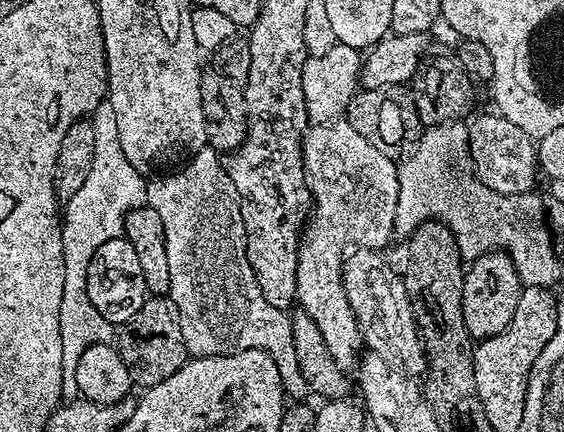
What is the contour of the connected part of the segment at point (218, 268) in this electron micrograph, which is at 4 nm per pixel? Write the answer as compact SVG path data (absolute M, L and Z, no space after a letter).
M211 148L197 150L181 170L168 174L165 178L156 178L147 183L147 206L158 212L162 228L166 232L166 257L170 263L170 288L168 294L180 313L182 336L193 358L218 356L219 354L237 354L239 350L266 350L276 362L280 373L282 390L300 400L309 393L308 381L302 376L294 352L292 319L274 304L266 304L262 288L250 268L244 244L244 228L240 215L241 201L237 198L234 184L224 170L221 155Z

